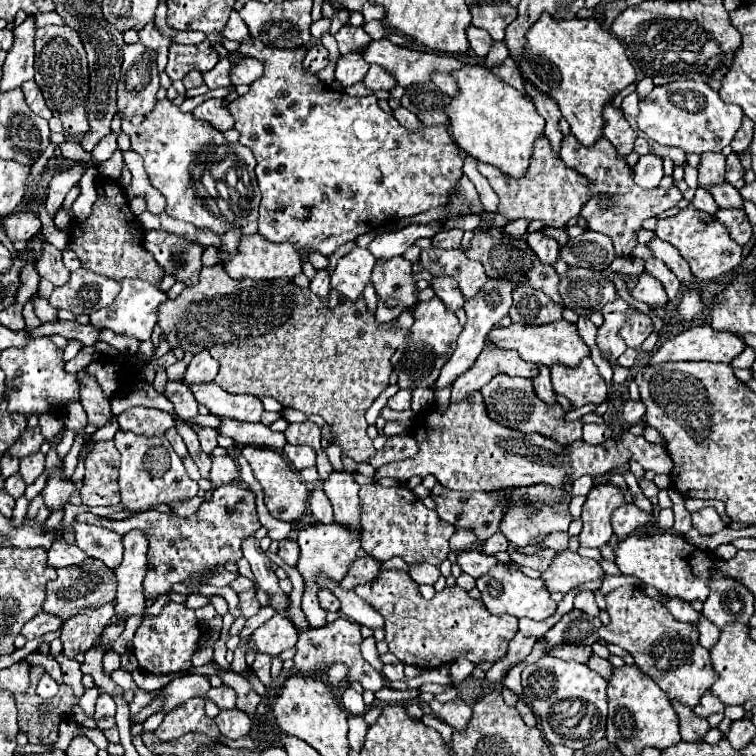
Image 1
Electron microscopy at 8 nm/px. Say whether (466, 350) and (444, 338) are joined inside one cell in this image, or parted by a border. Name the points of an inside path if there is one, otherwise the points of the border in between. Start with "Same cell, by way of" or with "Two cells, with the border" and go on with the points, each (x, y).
Two cells, with the border (432, 387), (439, 377), (443, 364), (453, 355), (457, 347), (457, 338), (463, 331), (463, 328)

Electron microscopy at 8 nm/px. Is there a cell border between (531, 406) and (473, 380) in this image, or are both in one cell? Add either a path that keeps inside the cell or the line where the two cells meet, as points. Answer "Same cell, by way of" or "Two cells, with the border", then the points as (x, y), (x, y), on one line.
Two cells, with the border (481, 391), (481, 388), (484, 388), (487, 384), (489, 384), (489, 382), (495, 376), (497, 376), (498, 373), (505, 373), (509, 376), (532, 379)

